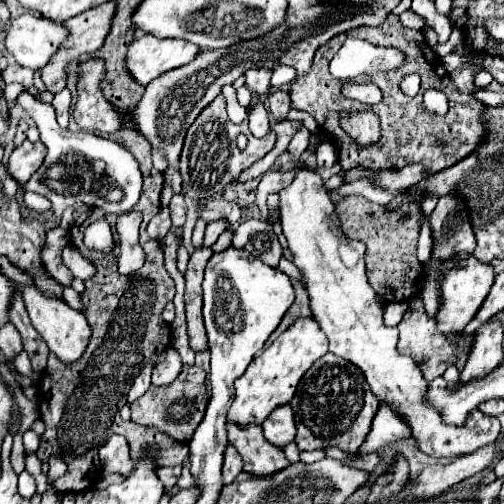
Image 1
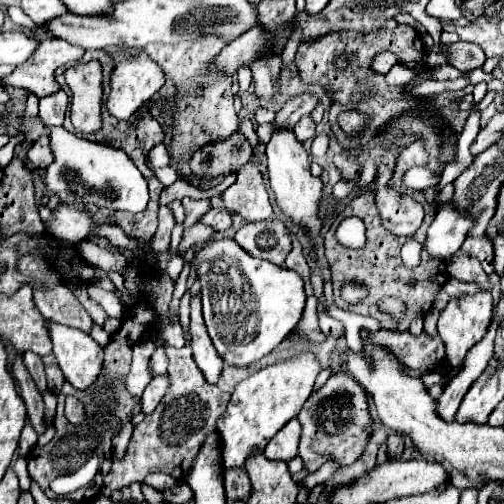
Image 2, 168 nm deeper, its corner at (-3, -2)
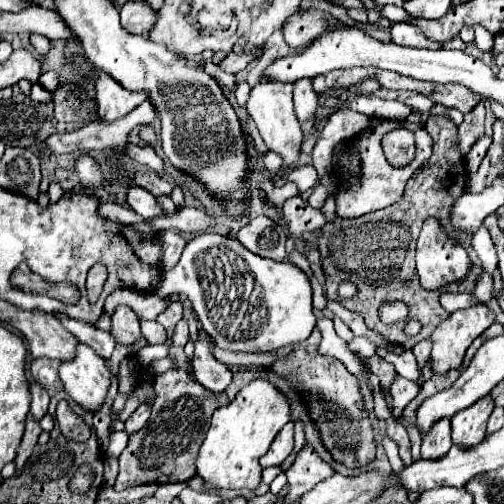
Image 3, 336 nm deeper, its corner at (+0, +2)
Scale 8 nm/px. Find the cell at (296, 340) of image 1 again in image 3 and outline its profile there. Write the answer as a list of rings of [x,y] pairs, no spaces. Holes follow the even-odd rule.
[[[252,379],[240,389],[230,405],[214,411],[208,435],[196,459],[196,473],[214,487],[254,491],[262,483],[262,467],[258,459],[268,451],[276,433],[290,421],[290,415],[290,401],[282,391],[276,389],[274,383],[268,379]]]

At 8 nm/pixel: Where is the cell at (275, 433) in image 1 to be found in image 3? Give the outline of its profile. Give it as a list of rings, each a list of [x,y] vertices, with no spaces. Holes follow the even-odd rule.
[[[286,423],[280,431],[280,435],[276,435],[276,439],[272,441],[268,453],[264,455],[264,459],[260,459],[262,467],[270,467],[270,465],[282,465],[284,459],[292,453],[294,449],[294,423]]]

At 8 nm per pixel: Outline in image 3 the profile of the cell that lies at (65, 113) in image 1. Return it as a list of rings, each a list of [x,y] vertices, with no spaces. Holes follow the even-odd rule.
[[[32,85],[32,93],[30,93],[30,99],[36,101],[36,103],[50,103],[52,101],[52,93],[46,91],[42,85]]]

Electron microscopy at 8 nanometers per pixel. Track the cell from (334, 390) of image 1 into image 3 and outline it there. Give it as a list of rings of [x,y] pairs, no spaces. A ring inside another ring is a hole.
[[[304,445],[302,451],[296,455],[296,461],[286,471],[286,477],[290,483],[286,503],[308,493],[316,483],[320,483],[322,479],[328,479],[334,473],[336,473],[334,467],[330,467],[310,445]]]

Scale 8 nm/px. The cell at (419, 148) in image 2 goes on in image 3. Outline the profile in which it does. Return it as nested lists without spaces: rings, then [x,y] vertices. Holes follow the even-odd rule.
[[[428,117],[428,121],[426,121],[426,125],[424,125],[424,129],[428,131],[428,135],[432,137],[432,141],[434,141],[434,149],[432,149],[432,157],[428,159],[428,163],[424,163],[418,171],[416,171],[416,175],[412,175],[412,178],[407,182],[404,198],[402,200],[402,205],[391,205],[387,207],[387,221],[372,221],[370,219],[370,215],[362,215],[362,217],[356,217],[356,219],[334,219],[332,223],[328,223],[328,225],[324,225],[320,231],[320,237],[318,237],[318,249],[320,249],[320,253],[322,253],[322,269],[324,269],[324,275],[326,275],[326,297],[328,299],[336,299],[336,301],[340,301],[346,309],[352,309],[352,311],[358,311],[364,319],[366,319],[366,325],[370,327],[370,329],[374,329],[374,331],[378,331],[378,333],[382,333],[388,341],[394,341],[394,343],[398,343],[398,345],[402,345],[402,347],[414,347],[418,341],[422,341],[422,339],[426,339],[426,337],[430,337],[432,335],[432,331],[442,323],[442,319],[446,319],[448,317],[448,313],[442,309],[442,305],[440,305],[440,301],[438,301],[438,297],[440,297],[440,293],[436,293],[436,291],[424,291],[424,287],[420,287],[420,279],[418,279],[418,275],[416,275],[416,265],[414,265],[414,253],[416,253],[416,239],[418,239],[418,235],[420,235],[420,229],[422,229],[422,225],[424,225],[424,221],[428,219],[428,217],[438,217],[438,189],[442,191],[442,193],[458,193],[458,191],[462,191],[464,189],[464,183],[466,183],[466,167],[464,167],[464,157],[458,153],[458,147],[456,147],[456,125],[448,119],[448,117]],[[454,177],[460,177],[460,181],[456,181]],[[342,279],[350,279],[352,283],[356,283],[356,287],[358,287],[358,295],[354,297],[354,299],[346,299],[346,301],[342,301],[342,299],[338,299],[336,297],[336,287],[338,287],[338,283],[342,281]],[[402,279],[408,279],[408,287],[402,287]],[[396,299],[400,299],[400,301],[404,301],[408,307],[410,307],[410,319],[418,319],[420,323],[422,323],[422,331],[416,335],[416,337],[408,337],[406,333],[404,333],[404,325],[402,323],[398,323],[398,325],[382,325],[380,323],[380,319],[378,319],[378,305],[382,303],[382,301],[396,301]]]

